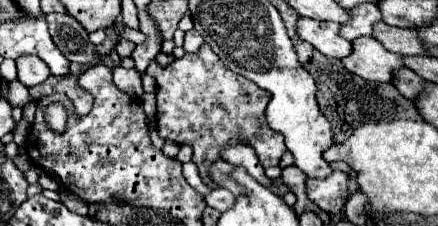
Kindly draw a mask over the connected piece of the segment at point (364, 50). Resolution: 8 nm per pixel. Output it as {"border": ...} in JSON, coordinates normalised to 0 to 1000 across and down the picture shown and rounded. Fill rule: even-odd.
{"border":[[[831,164],[804,181],[804,243],[795,261],[781,261],[785,296],[840,358],[863,367],[895,367],[900,323],[913,314],[922,288],[922,243],[886,226],[868,181],[854,164]]]}

